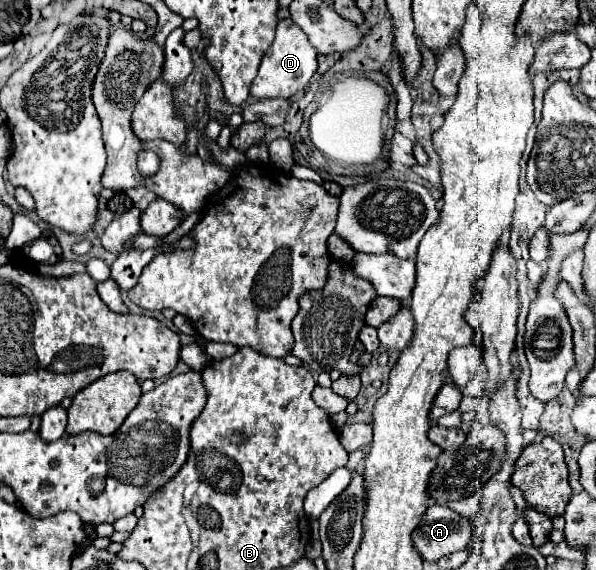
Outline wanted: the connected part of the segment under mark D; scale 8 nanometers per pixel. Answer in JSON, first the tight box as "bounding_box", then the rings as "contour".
{"bounding_box":[251,19,317,99],"contour":[[[281,19],[277,25],[275,41],[265,53],[257,77],[251,83],[251,95],[257,99],[273,99],[273,97],[289,99],[297,91],[305,89],[315,71],[317,71],[317,51],[309,43],[307,35],[291,19]]]}

